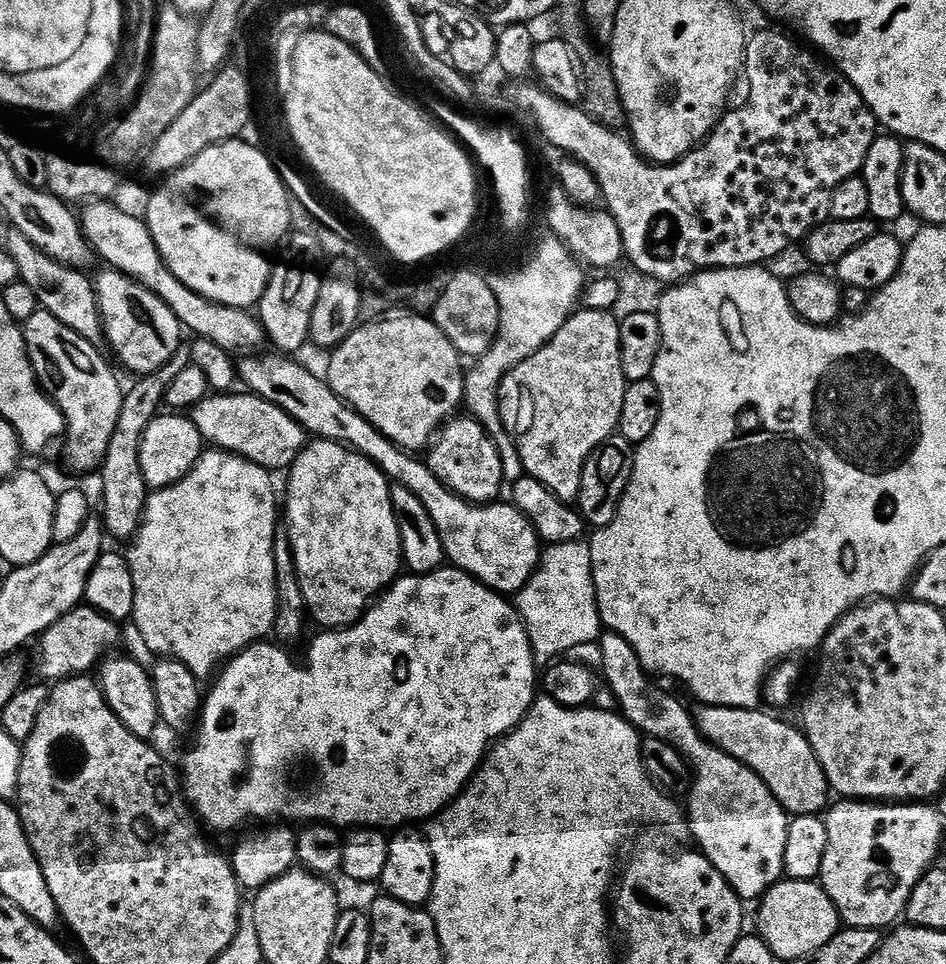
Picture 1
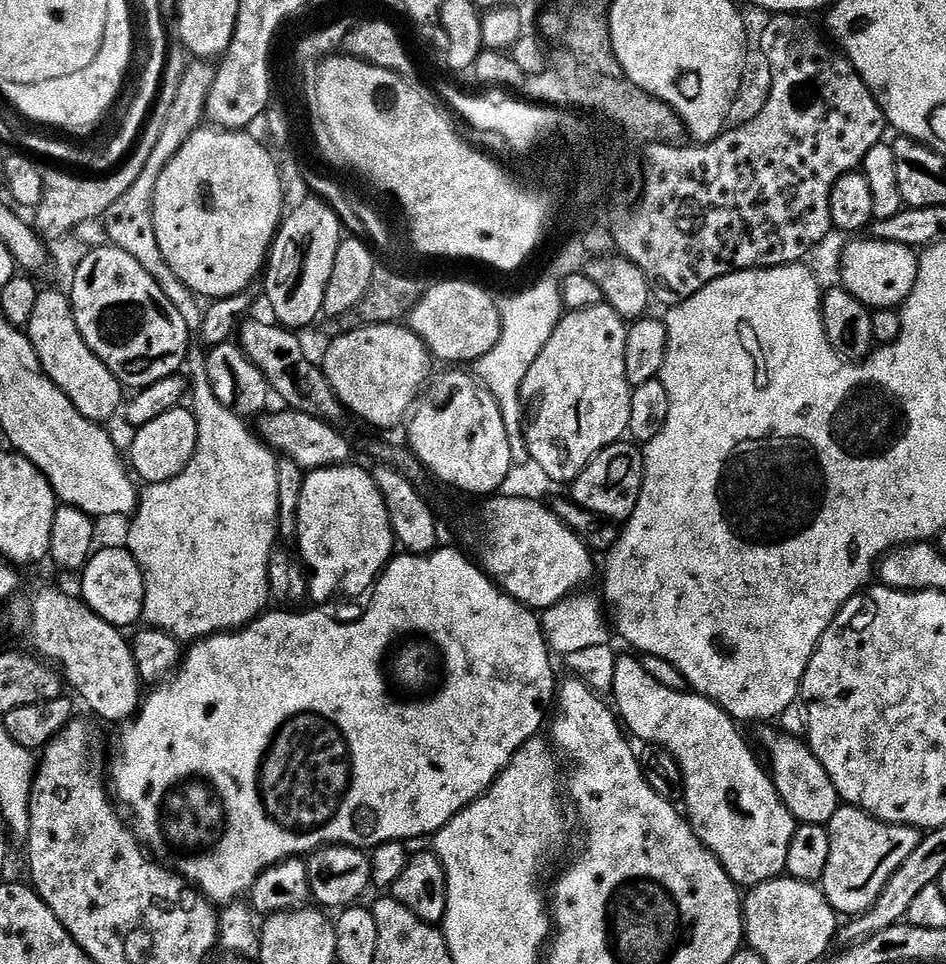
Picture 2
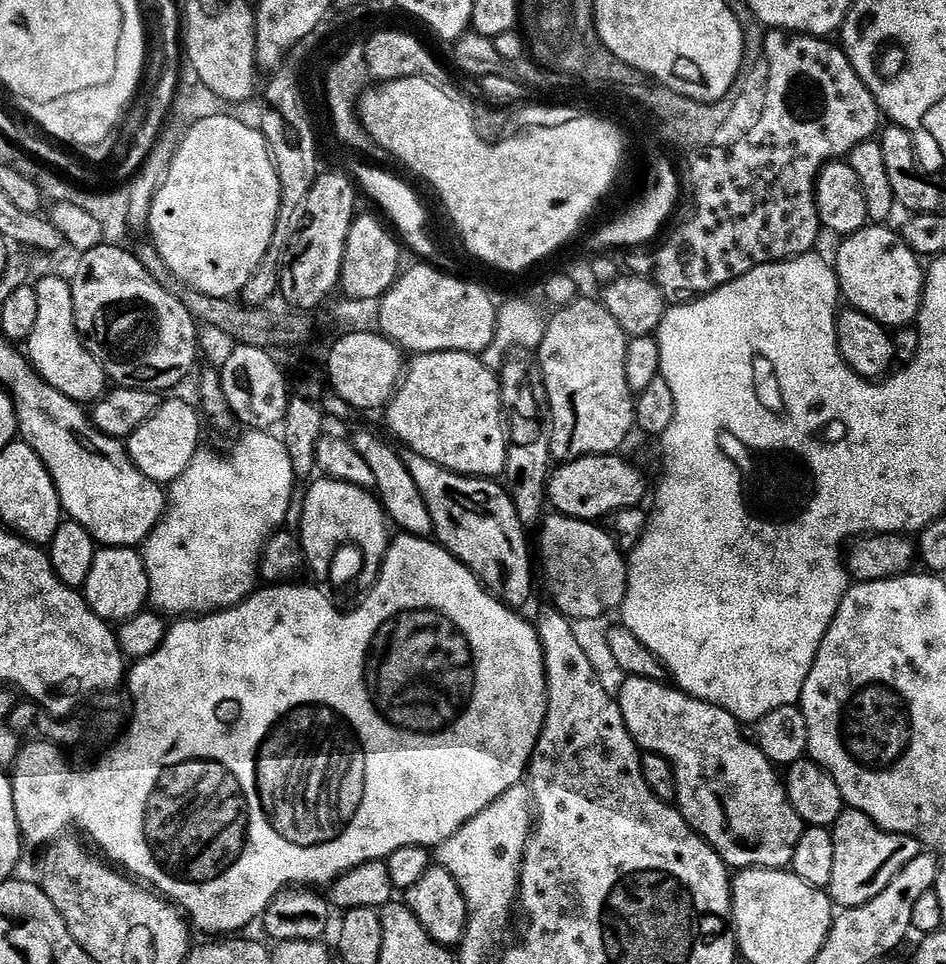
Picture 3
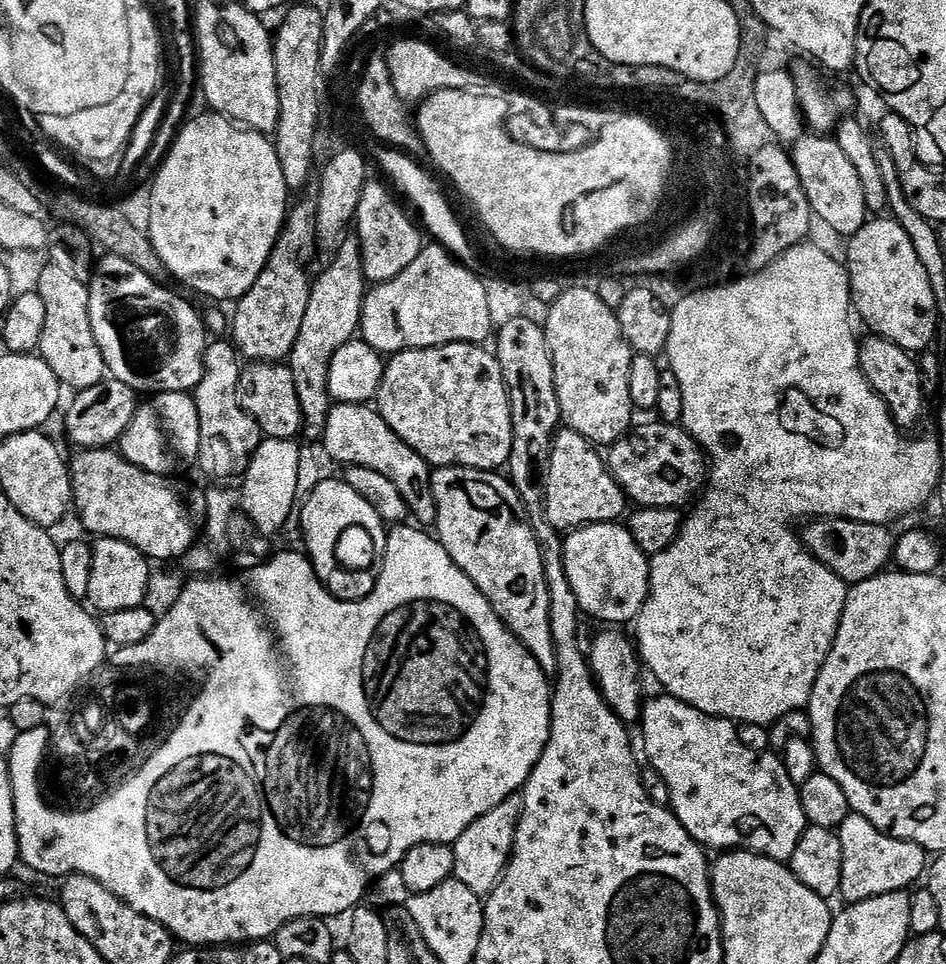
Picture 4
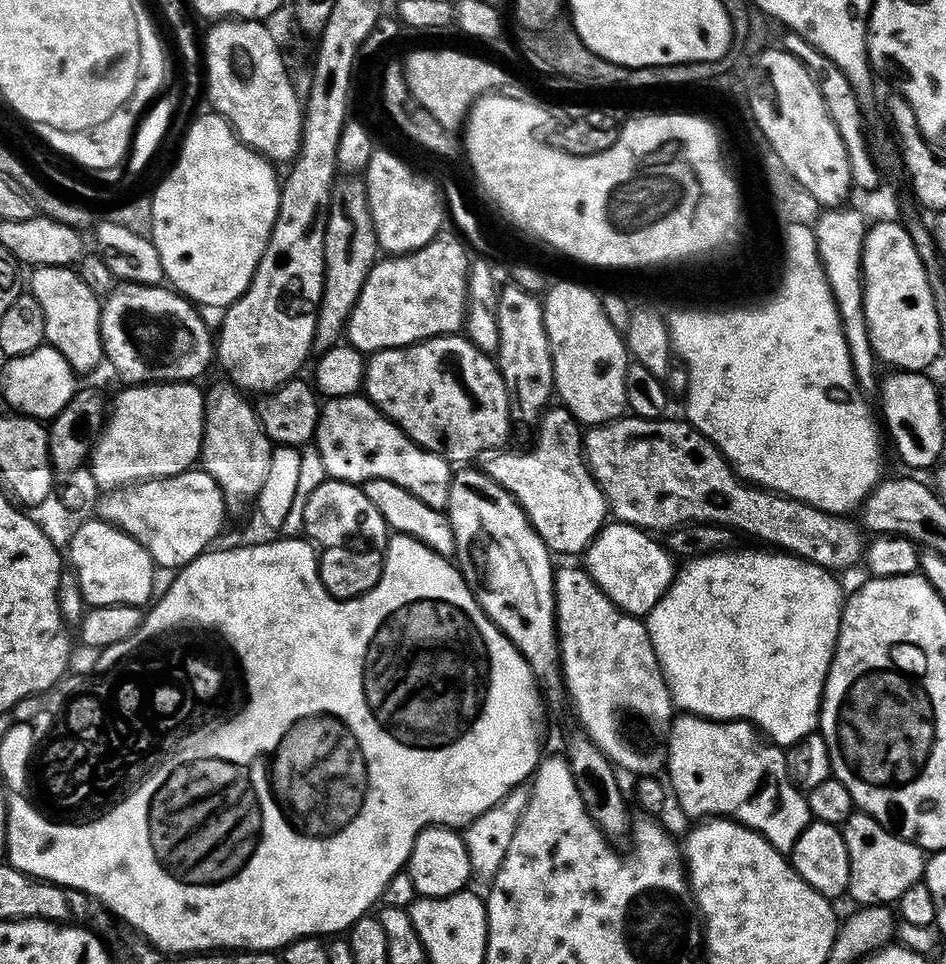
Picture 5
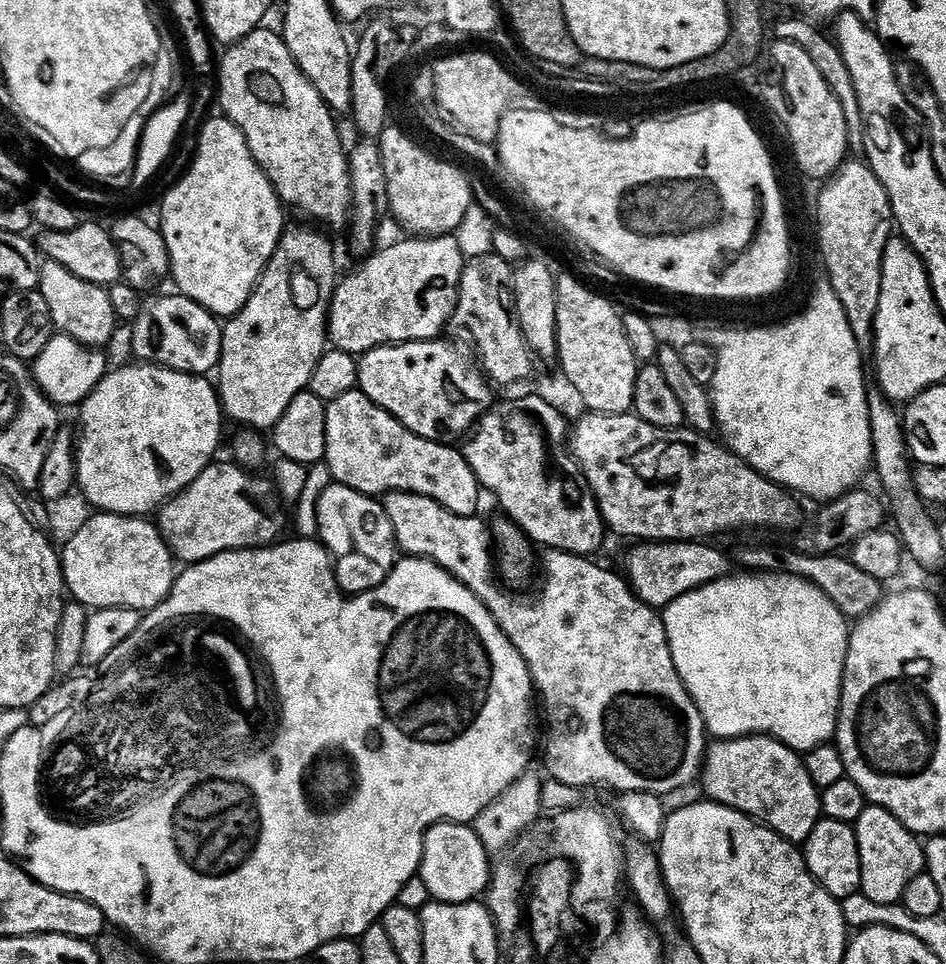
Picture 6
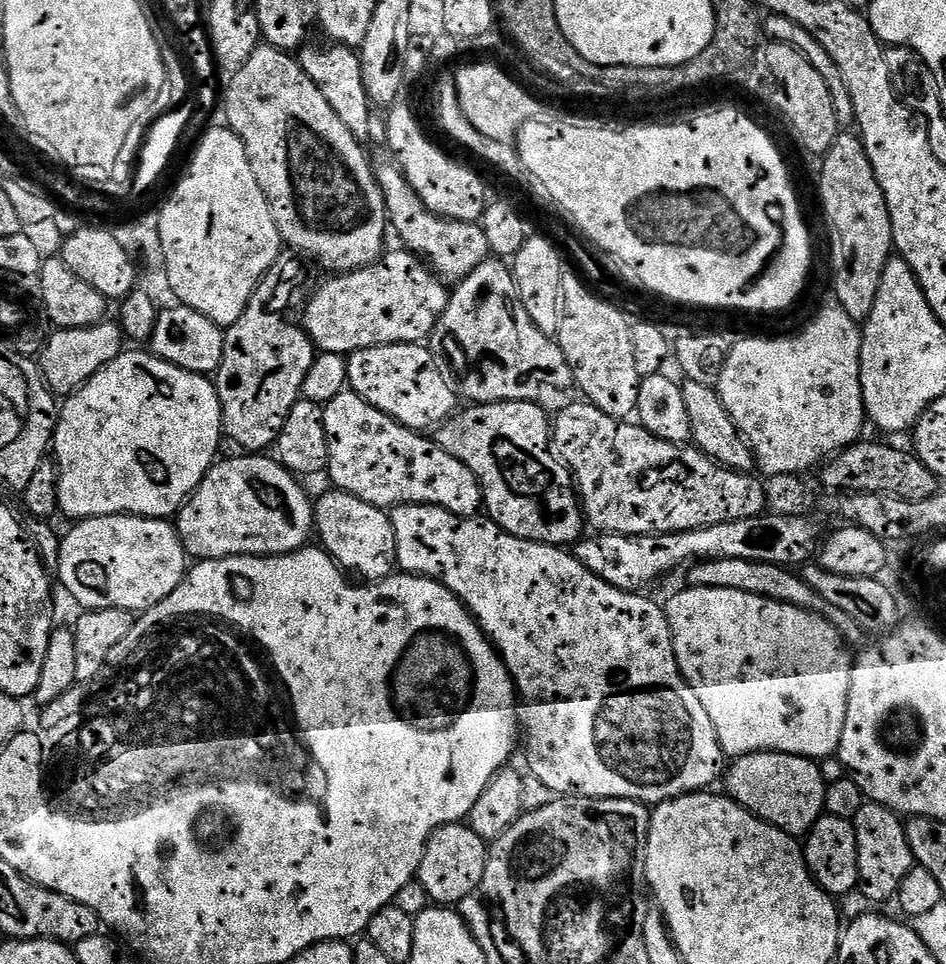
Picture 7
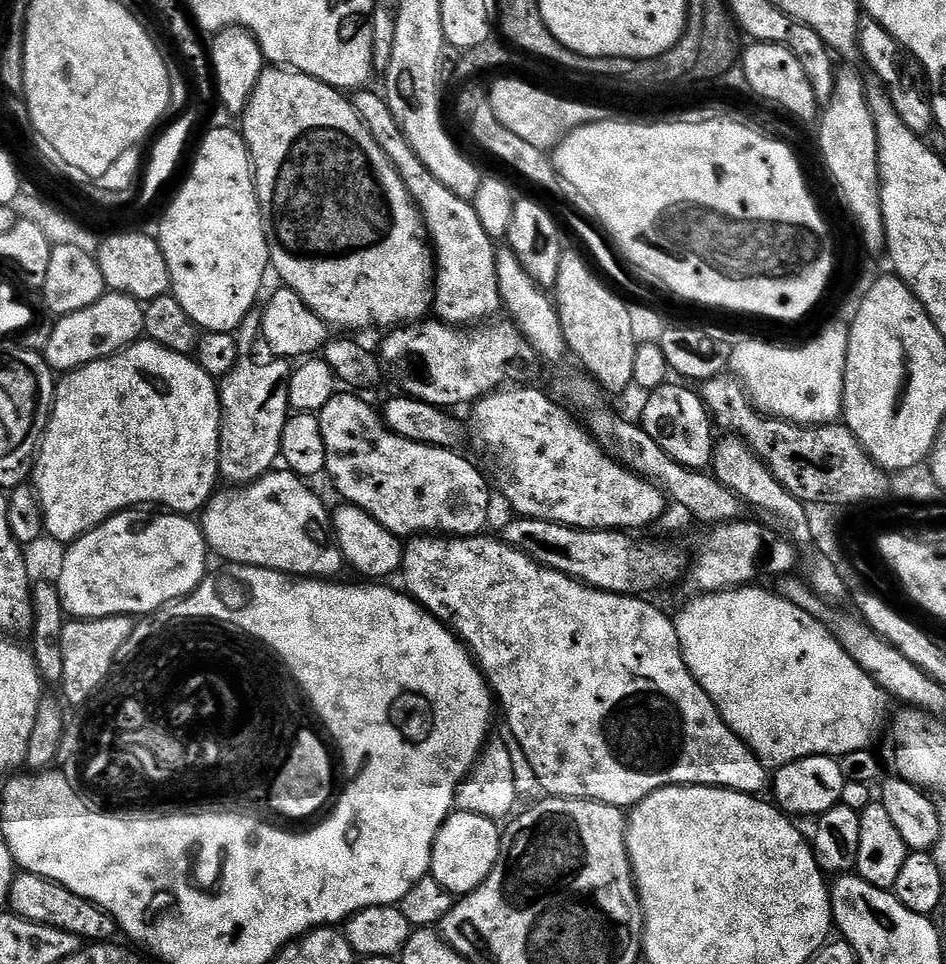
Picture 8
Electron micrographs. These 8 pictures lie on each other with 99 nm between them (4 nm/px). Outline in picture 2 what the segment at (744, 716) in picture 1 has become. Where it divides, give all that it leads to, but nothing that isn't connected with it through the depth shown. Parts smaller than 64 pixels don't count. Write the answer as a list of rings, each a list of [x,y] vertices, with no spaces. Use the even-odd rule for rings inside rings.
[[[768,732],[764,736],[764,746],[768,752],[770,775],[779,792],[780,800],[790,810],[799,823],[827,825],[841,805],[837,788],[825,770],[818,762],[811,748],[803,739],[796,739],[778,732]]]

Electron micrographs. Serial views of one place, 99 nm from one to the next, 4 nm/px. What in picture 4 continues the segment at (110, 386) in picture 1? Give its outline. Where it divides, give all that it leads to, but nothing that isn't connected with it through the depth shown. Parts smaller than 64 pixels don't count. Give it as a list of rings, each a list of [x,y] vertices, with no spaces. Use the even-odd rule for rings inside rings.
[[[49,263],[48,268],[42,272],[37,292],[46,306],[46,328],[42,330],[38,352],[60,379],[61,385],[65,389],[79,390],[105,379],[104,359],[98,350],[98,342],[94,342],[90,326],[88,284],[78,282],[73,275],[66,274],[60,267]]]

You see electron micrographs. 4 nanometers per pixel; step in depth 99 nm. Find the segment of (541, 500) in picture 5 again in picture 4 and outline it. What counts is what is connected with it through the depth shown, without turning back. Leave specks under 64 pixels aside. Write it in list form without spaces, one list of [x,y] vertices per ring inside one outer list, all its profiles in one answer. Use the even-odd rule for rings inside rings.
[[[570,427],[557,431],[552,439],[544,510],[558,530],[575,530],[585,524],[611,524],[625,515],[624,507],[629,507],[630,501],[619,482],[612,477],[605,457],[596,452],[599,451],[589,440]]]

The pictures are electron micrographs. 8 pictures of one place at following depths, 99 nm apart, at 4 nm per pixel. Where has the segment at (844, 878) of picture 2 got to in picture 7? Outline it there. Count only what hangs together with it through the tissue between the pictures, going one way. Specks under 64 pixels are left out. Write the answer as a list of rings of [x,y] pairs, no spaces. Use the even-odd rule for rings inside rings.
[[[864,802],[856,814],[854,823],[858,842],[860,884],[863,885],[864,895],[872,902],[888,900],[891,896],[893,899],[899,893],[902,878],[914,866],[901,817],[882,804]]]

